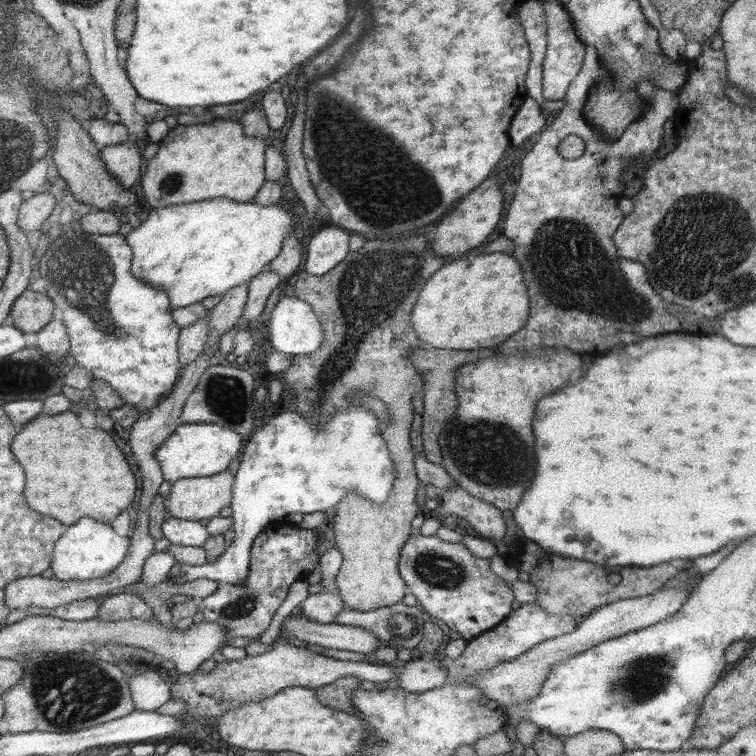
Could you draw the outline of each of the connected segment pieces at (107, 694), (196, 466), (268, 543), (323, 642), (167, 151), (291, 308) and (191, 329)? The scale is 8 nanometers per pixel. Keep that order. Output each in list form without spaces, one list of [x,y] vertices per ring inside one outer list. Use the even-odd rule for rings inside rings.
[[[30,652],[16,659],[20,661],[27,674],[22,682],[5,692],[5,720],[10,726],[9,732],[27,733],[46,730],[46,732],[74,732],[85,729],[91,722],[103,723],[112,719],[122,718],[135,711],[134,697],[123,669],[114,664],[103,662],[92,653],[84,652]]]
[[[183,423],[164,440],[154,457],[160,463],[164,480],[174,484],[178,479],[191,479],[219,475],[228,470],[230,462],[244,447],[242,436],[236,431],[215,424]]]
[[[276,522],[262,530],[259,537],[254,540],[251,549],[251,571],[248,574],[247,582],[244,585],[218,583],[218,588],[214,594],[198,601],[198,612],[204,616],[203,620],[220,624],[220,628],[224,628],[224,632],[228,632],[228,641],[232,638],[238,638],[238,636],[258,640],[268,628],[276,610],[284,602],[290,586],[319,568],[320,555],[316,553],[316,548],[326,537],[329,537],[328,527],[318,530],[303,530],[297,525],[287,522]]]
[[[298,611],[285,618],[280,632],[288,631],[298,643],[312,643],[328,649],[372,654],[383,644],[370,630],[340,623],[320,624]]]
[[[225,115],[216,117],[209,123],[172,127],[159,142],[160,149],[156,155],[145,162],[139,194],[147,201],[149,209],[199,203],[220,197],[247,203],[254,199],[266,182],[265,152],[268,144],[269,141],[262,137],[248,137],[240,121],[230,121]]]
[[[286,296],[274,306],[274,311],[267,321],[268,344],[272,351],[284,352],[284,354],[311,355],[314,351],[320,350],[324,344],[325,333],[323,322],[319,320],[318,314],[311,304],[300,300],[298,296]]]
[[[206,315],[198,322],[182,328],[179,334],[179,361],[182,364],[180,370],[185,369],[194,360],[198,360],[198,356],[204,352],[210,334],[208,324],[210,324],[210,316]]]

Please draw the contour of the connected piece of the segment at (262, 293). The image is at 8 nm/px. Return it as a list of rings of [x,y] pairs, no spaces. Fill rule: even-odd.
[[[270,270],[256,275],[248,282],[248,300],[242,318],[250,324],[250,327],[253,327],[258,322],[257,318],[262,316],[268,296],[278,287],[280,281],[280,276],[274,270]]]

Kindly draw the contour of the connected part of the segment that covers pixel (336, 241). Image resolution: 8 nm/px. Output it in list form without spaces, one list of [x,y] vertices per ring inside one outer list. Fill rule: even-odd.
[[[326,224],[313,236],[308,245],[305,270],[322,276],[334,270],[348,256],[348,231]]]

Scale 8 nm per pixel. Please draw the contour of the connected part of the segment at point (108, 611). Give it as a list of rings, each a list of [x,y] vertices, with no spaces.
[[[131,593],[118,594],[116,596],[103,596],[100,599],[98,620],[154,620],[152,608],[148,606],[138,595]]]

